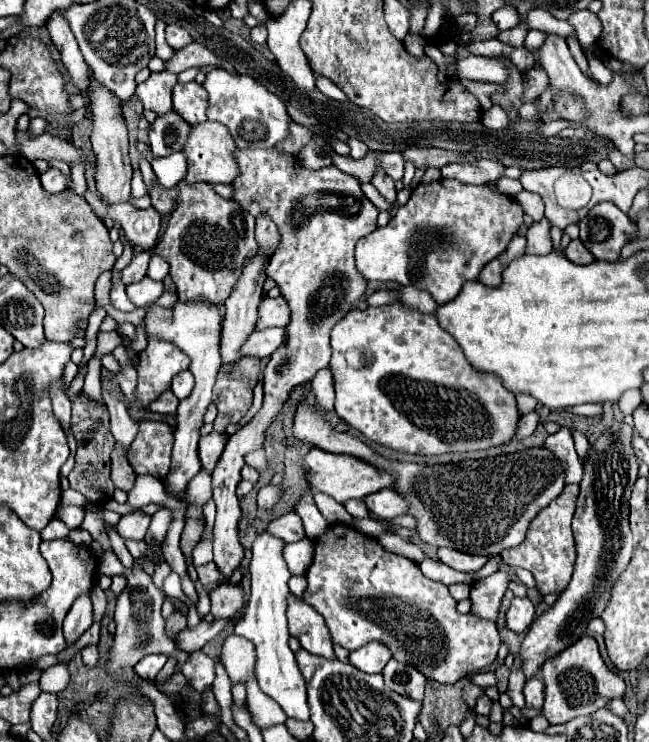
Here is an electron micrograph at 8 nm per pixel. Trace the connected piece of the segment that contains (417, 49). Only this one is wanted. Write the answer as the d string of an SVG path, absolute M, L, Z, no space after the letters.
M407 34L407 38L403 40L405 48L413 54L413 56L423 56L423 38L421 36L413 36L413 34Z

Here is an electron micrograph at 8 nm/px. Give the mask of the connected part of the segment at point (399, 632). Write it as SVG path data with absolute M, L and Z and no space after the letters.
M335 524L314 544L313 564L307 570L307 590L303 602L313 606L327 622L333 642L353 652L369 642L385 644L397 662L411 664L429 680L441 684L455 684L459 678L483 670L493 664L499 650L497 626L491 620L483 620L471 614L459 614L457 602L449 594L447 586L423 576L419 566L403 556L387 552L373 536L367 536L351 526Z

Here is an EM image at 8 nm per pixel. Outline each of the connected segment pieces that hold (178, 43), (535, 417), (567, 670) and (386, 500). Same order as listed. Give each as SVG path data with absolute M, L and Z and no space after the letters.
M169 24L169 26L167 26L167 42L169 42L175 50L179 50L179 48L185 48L187 44L191 44L193 38L189 36L189 32L187 32L183 26L179 26L179 24Z
M533 410L533 412L527 412L527 414L523 414L521 416L521 420L519 420L519 426L517 426L517 440L521 440L521 438L527 438L527 436L531 436L533 432L535 432L535 426L539 424L539 414Z
M581 636L577 644L571 644L561 652L561 656L555 656L541 668L543 672L543 684L545 684L545 706L543 716L549 720L549 724L565 724L577 716L587 716L591 712L597 712L599 708L605 708L609 700L621 698L625 694L625 682L619 674L613 674L597 648L595 638Z
M391 488L373 492L365 496L363 502L373 516L385 521L407 514L407 508L409 508L409 504L405 504L405 498L397 496L397 492L393 492Z

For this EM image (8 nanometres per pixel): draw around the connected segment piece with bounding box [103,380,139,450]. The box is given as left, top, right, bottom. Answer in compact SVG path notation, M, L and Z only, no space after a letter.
M115 380L103 384L105 404L107 404L107 410L109 410L109 418L111 418L111 432L113 432L113 438L115 438L119 444L123 444L125 450L129 450L129 444L133 442L139 424L127 414L127 408L125 408L125 404L115 396L115 390L119 390Z

